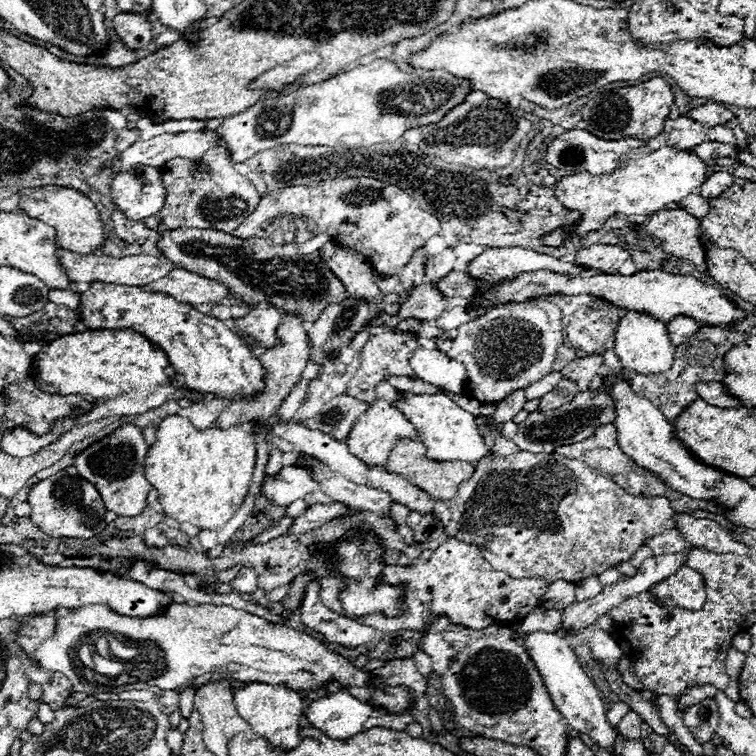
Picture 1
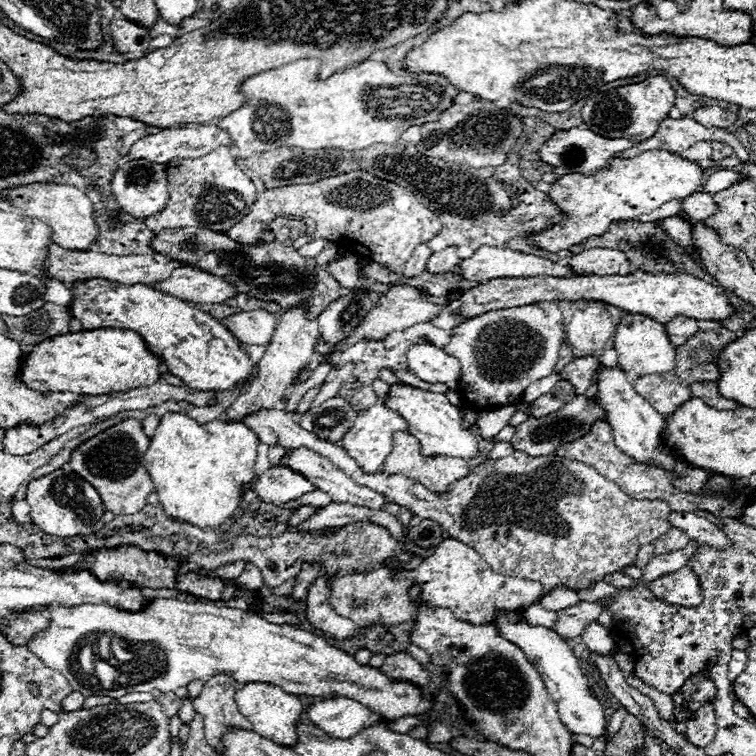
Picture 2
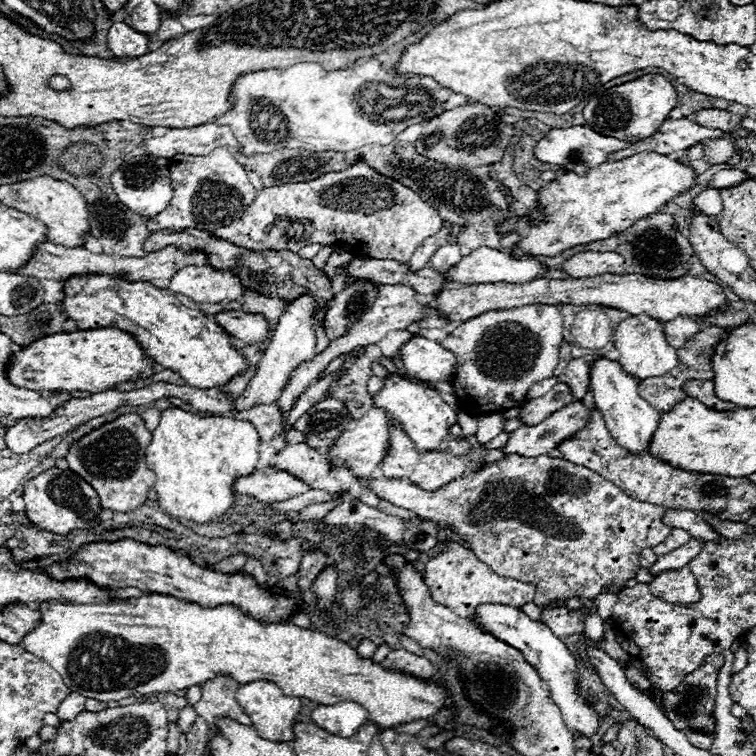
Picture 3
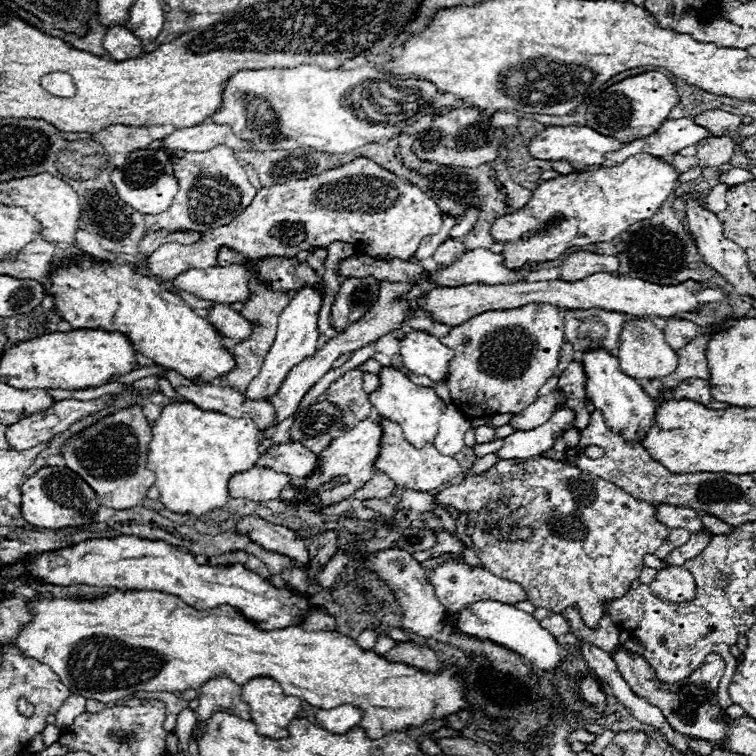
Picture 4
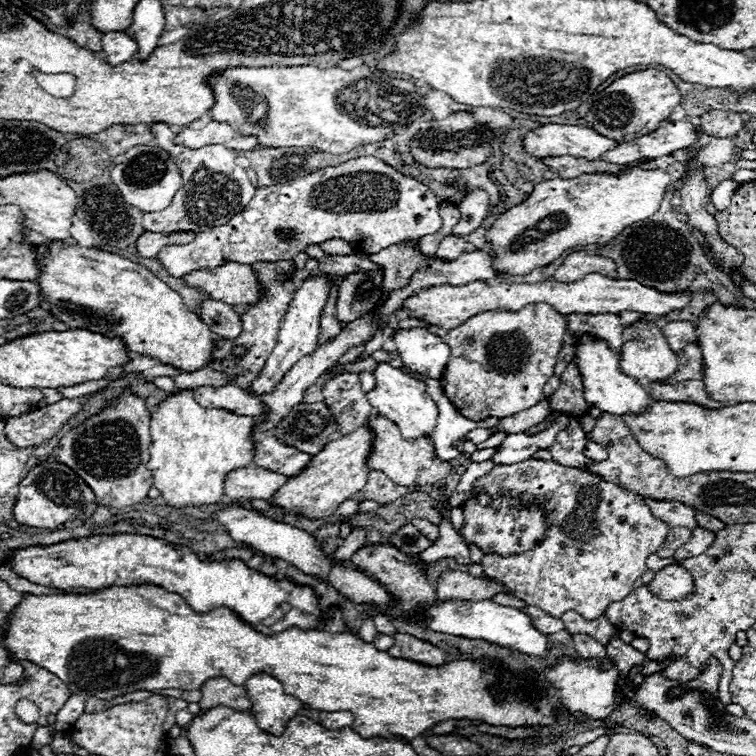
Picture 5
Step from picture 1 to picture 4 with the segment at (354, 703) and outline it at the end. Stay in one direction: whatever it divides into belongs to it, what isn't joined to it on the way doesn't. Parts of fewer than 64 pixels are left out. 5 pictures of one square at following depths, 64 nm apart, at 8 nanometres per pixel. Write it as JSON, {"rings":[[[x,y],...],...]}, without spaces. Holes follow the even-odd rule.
{"rings":[[[350,704],[334,708],[334,710],[318,710],[316,712],[316,724],[324,726],[328,732],[344,734],[350,728],[354,728],[360,722],[362,712]]]}

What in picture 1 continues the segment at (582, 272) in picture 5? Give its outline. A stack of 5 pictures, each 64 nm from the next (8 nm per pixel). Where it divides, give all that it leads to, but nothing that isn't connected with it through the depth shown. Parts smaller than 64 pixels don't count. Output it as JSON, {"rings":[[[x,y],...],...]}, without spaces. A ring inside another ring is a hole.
{"rings":[[[592,244],[576,254],[576,264],[586,270],[596,270],[604,274],[618,274],[618,268],[630,258],[630,254],[618,246]]]}

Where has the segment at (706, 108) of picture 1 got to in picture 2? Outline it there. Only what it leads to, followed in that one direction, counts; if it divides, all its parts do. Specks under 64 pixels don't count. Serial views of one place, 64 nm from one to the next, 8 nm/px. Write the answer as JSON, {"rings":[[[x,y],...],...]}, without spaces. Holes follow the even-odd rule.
{"rings":[[[700,108],[692,114],[692,118],[696,122],[700,122],[706,128],[730,128],[732,124],[738,122],[738,116],[732,114],[730,110],[722,110],[722,108]]]}

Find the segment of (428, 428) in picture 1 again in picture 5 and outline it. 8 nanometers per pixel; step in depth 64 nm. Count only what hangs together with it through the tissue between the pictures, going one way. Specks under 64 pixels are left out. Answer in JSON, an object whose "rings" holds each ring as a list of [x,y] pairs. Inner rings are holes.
{"rings":[[[378,362],[376,370],[372,374],[376,378],[376,388],[366,394],[368,402],[380,416],[386,416],[388,420],[394,422],[402,430],[402,436],[406,440],[420,438],[426,432],[434,430],[436,418],[438,418],[438,408],[436,408],[436,402],[428,396],[424,382],[408,376],[406,372],[402,372],[398,368],[392,368],[388,362]]]}

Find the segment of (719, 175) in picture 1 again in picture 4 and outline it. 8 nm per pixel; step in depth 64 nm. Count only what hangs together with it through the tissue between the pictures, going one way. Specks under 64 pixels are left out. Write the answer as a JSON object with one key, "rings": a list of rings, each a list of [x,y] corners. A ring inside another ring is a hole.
{"rings":[[[734,168],[734,170],[730,170],[728,174],[720,176],[720,182],[728,184],[728,186],[744,184],[744,182],[748,182],[748,180],[754,180],[754,176],[752,176],[750,170],[744,170],[744,168]]]}

